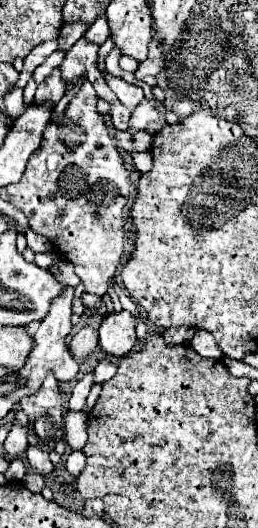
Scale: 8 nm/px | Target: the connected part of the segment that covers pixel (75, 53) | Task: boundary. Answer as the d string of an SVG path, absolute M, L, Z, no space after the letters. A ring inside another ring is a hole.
M80 39L64 57L64 63L60 67L62 79L64 79L64 83L70 83L70 81L76 81L78 77L86 75L86 77L90 77L92 85L102 93L100 97L106 99L108 103L112 103L112 91L104 83L102 73L98 71L98 65L96 65L96 59L98 59L96 51L98 51L98 45L88 43L86 39Z

